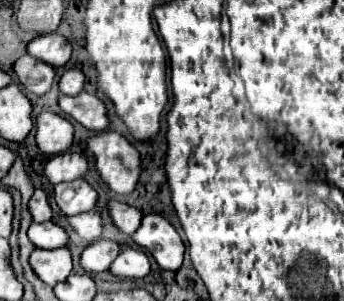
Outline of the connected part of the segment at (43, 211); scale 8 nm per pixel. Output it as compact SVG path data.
M36 189L36 191L34 191L28 207L30 207L32 219L34 219L36 223L52 221L52 215L54 215L54 213L52 213L52 207L50 207L50 203L48 203L48 197L46 197L46 193L44 193L42 189Z

